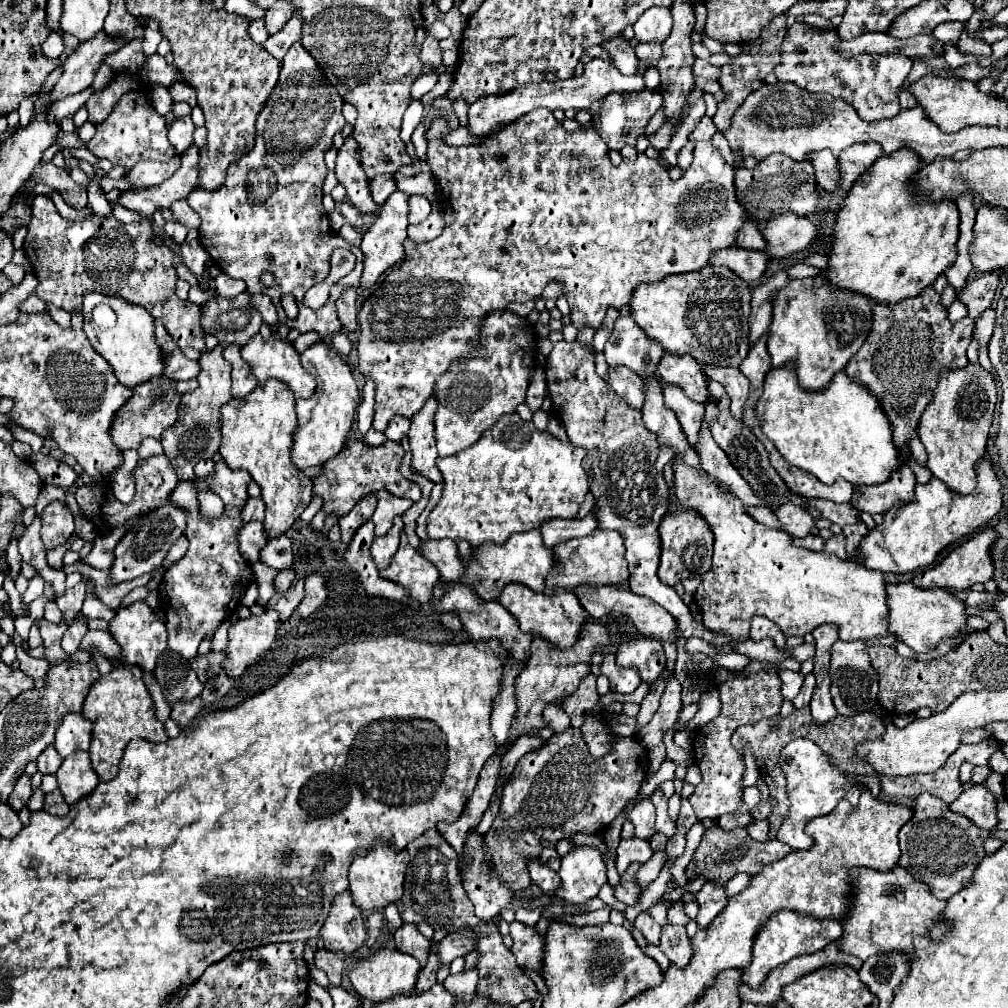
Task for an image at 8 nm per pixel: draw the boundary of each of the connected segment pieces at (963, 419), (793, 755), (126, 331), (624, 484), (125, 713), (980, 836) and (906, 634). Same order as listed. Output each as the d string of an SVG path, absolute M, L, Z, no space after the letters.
M967 365L957 371L943 371L931 405L919 421L919 439L927 449L929 471L949 489L967 495L977 485L975 465L985 457L989 425L997 403L997 387L979 365Z
M809 739L791 741L781 751L779 763L787 777L787 789L789 789L789 801L791 801L789 817L785 819L785 823L779 829L779 841L791 845L791 849L811 849L811 845L815 845L815 841L813 841L813 837L809 837L805 833L805 825L811 821L811 817L821 817L821 815L831 813L837 807L837 803L841 799L845 799L851 791L863 793L867 789L867 785L851 781L847 777L847 773L839 771L837 765L833 765L829 761L829 755L825 755L825 751Z
M85 293L83 295L83 331L87 333L93 349L107 359L113 367L117 381L125 387L137 387L153 377L161 377L165 373L165 355L161 355L161 347L155 341L155 325L149 311L139 305L133 305L121 297L107 297L101 293Z
M581 341L555 343L545 377L553 397L551 415L567 429L569 443L587 451L585 469L591 473L589 491L597 499L595 509L599 525L601 529L619 531L625 539L625 559L631 569L631 591L649 597L667 609L675 617L681 637L699 637L711 645L729 643L729 637L721 637L697 623L675 589L661 583L657 577L661 553L657 527L669 507L669 487L663 475L653 467L659 453L657 435L645 429L641 413L617 397L617 393L613 393L613 389L609 389L609 385L595 373L595 349L591 345Z
M121 663L121 665L115 665L115 669L109 675L99 677L89 689L89 695L83 703L83 713L87 719L91 719L95 723L89 755L91 755L95 773L103 781L113 779L119 773L119 761L131 739L141 737L141 739L147 739L153 743L169 739L163 729L163 723L155 715L153 697L149 695L147 687L143 685L141 669L137 665Z
M923 793L915 801L911 821L899 831L899 867L907 869L915 879L929 883L935 897L949 899L973 881L973 871L985 857L983 841L987 837L989 831L979 829L967 817L953 813L939 797Z
M913 583L887 585L887 603L889 603L889 629L905 645L917 653L933 653L941 639L949 639L955 645L961 645L971 633L963 631L969 615L965 613L965 603L951 593L949 589L919 589Z

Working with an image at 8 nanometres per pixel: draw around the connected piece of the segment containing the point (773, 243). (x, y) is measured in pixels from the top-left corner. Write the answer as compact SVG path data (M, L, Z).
M783 213L767 223L761 223L761 235L769 243L765 251L771 257L789 257L807 249L817 239L817 227L807 217Z

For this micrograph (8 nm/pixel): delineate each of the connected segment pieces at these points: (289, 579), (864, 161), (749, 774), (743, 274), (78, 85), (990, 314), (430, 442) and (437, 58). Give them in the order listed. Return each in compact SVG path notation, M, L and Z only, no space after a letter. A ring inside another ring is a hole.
M283 569L283 571L279 571L279 575L275 577L275 581L273 581L273 585L275 585L275 591L277 593L285 593L291 585L293 585L293 581L295 581L295 569Z
M859 145L849 147L839 155L839 167L841 167L841 189L847 191L853 187L853 181L861 177L877 159L883 155L881 145Z
M745 745L745 755L743 755L743 759L745 759L745 773L743 773L743 789L745 789L745 787L749 787L749 785L757 785L761 773L759 773L759 769L757 769L757 765L755 765L755 759L753 759L753 755L751 755L751 751L749 751L747 745Z
M741 247L721 249L711 259L711 263L715 265L725 265L733 269L733 273L746 282L758 280L766 271L768 262L769 257L765 251L741 249Z
M99 33L95 39L81 43L71 55L65 57L63 75L55 83L55 87L47 93L47 101L51 103L61 97L81 93L81 89L93 83L95 71L101 67L103 57L117 51L119 47L123 47L121 41L109 39L105 33Z
M987 309L985 313L981 313L981 317L975 321L973 327L973 341L979 343L979 349L985 349L989 345L991 333L993 333L993 319L995 319L995 311Z
M431 397L421 411L417 411L411 419L411 429L407 433L411 453L413 453L413 467L425 475L429 481L441 481L441 471L435 465L437 449L435 449L435 425L433 417L437 413L437 399Z
M427 33L425 37L425 43L423 43L423 49L421 49L421 61L423 63L429 63L429 65L435 65L439 67L441 65L441 47L439 47L439 39L435 39L433 35Z

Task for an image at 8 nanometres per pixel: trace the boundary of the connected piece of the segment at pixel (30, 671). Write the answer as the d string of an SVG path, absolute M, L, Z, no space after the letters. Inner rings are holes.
M17 633L10 637L10 640L16 646L19 669L21 669L21 671L27 671L27 675L29 675L31 679L43 679L53 663L47 661L47 659L35 659L35 657L27 655L22 649L22 640Z

